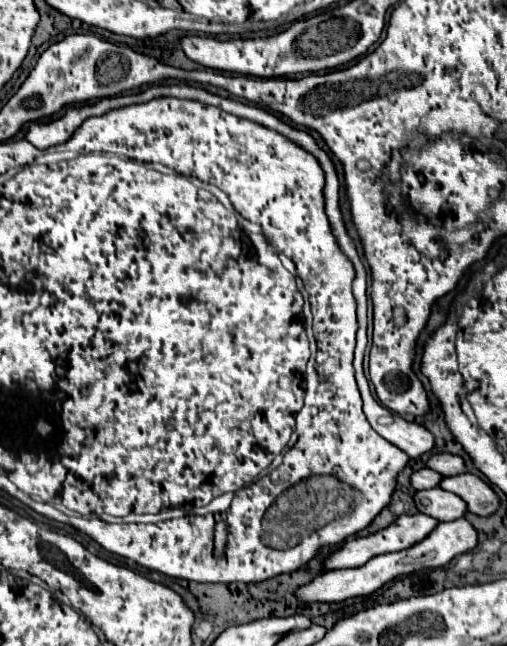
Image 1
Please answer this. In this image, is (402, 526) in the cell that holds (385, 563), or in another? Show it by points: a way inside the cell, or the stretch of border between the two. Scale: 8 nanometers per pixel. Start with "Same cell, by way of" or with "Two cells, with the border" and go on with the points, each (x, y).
Two cells, with the border (324, 572), (363, 566), (374, 556), (406, 550), (406, 548), (410, 548), (410, 546), (417, 544), (420, 540), (424, 540), (438, 525), (439, 521)

